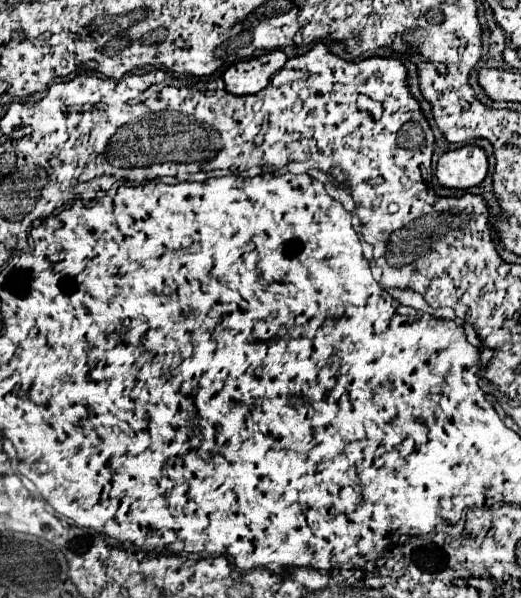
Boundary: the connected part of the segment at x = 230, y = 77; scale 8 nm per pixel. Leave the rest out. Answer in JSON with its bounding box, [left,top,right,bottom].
[222,51,288,95]

